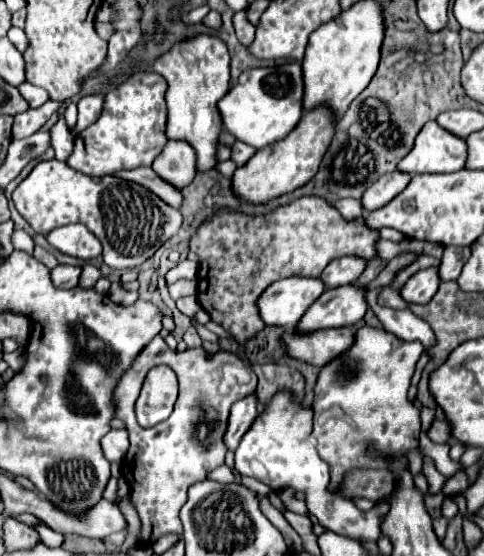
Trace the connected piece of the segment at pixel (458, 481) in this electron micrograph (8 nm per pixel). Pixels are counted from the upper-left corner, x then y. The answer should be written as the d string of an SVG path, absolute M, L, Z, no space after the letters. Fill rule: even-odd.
M460 470L448 478L442 492L445 496L449 496L451 493L464 491L466 488L468 488L468 476L464 475L464 470Z

